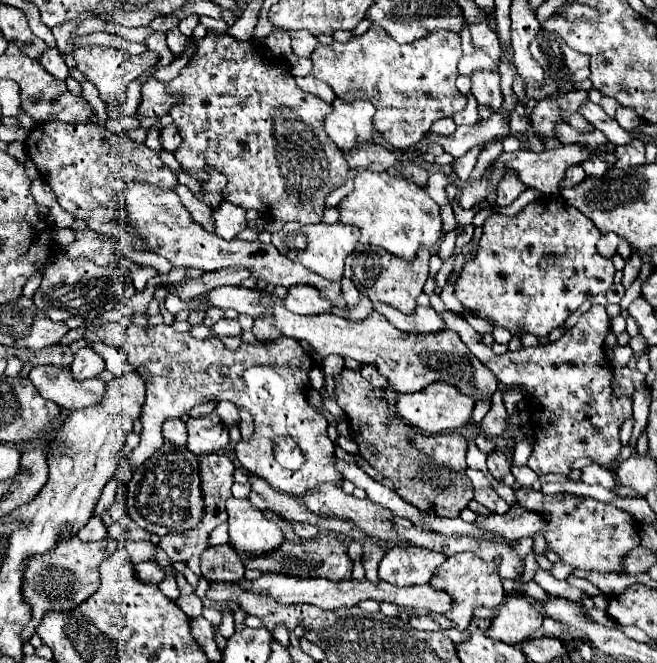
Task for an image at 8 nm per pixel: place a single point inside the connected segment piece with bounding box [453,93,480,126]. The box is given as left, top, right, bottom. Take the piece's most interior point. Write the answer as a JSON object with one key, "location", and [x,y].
{"location":[469,116]}

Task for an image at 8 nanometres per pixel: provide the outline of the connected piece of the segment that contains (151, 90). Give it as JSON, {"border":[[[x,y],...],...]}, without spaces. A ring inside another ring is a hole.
{"border":[[[148,78],[148,82],[142,86],[142,100],[140,100],[138,112],[148,118],[166,116],[172,102],[174,102],[172,96],[166,92],[166,88],[168,88],[166,82],[158,82],[156,78]]]}

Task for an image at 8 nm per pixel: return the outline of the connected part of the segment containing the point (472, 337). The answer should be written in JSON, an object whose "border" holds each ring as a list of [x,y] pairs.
{"border":[[[590,308],[578,320],[578,324],[566,332],[560,340],[544,346],[522,348],[520,352],[506,352],[496,356],[490,346],[480,344],[480,334],[454,312],[442,312],[442,318],[450,330],[454,330],[462,342],[478,356],[498,380],[506,386],[518,386],[528,392],[530,402],[530,428],[534,432],[534,450],[528,466],[540,474],[564,474],[572,472],[572,462],[580,456],[590,456],[598,464],[606,466],[620,454],[620,426],[632,418],[632,398],[614,396],[612,370],[604,354],[604,338],[610,328],[606,308]]]}

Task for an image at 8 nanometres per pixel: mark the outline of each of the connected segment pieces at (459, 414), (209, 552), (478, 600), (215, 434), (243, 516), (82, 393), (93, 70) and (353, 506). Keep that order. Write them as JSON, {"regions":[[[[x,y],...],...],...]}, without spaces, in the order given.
{"regions":[[[[434,382],[432,386],[426,386],[424,390],[414,392],[414,394],[398,394],[396,404],[394,404],[396,414],[404,422],[420,428],[426,434],[442,434],[442,432],[456,430],[456,428],[468,424],[472,408],[474,408],[474,400],[470,396],[466,396],[466,394],[458,392],[454,386],[442,384],[442,382]]],[[[228,544],[208,546],[200,558],[202,576],[208,582],[238,582],[244,578],[244,564]]],[[[462,552],[462,554],[454,554],[454,556],[446,558],[444,564],[440,566],[440,570],[436,570],[436,574],[430,578],[430,584],[434,586],[434,590],[444,590],[452,598],[452,610],[448,610],[448,614],[444,614],[444,616],[448,620],[452,620],[456,630],[468,628],[468,624],[472,620],[472,610],[476,606],[496,608],[504,600],[502,582],[498,576],[498,560],[484,562],[478,556],[474,556],[472,552]]],[[[216,412],[204,414],[200,418],[190,418],[186,422],[186,428],[188,428],[186,446],[196,456],[204,456],[208,452],[218,452],[230,442],[228,428],[224,426],[224,422],[220,424],[220,416]]],[[[230,498],[228,510],[228,544],[248,558],[260,558],[272,554],[276,546],[284,540],[280,528],[264,518],[264,514],[250,504],[250,500]]],[[[36,366],[30,370],[32,384],[38,388],[42,398],[52,400],[60,408],[76,410],[94,406],[104,396],[104,380],[90,378],[84,382],[78,382],[72,378],[68,368],[56,368],[56,366]]],[[[84,46],[84,48],[74,48],[72,56],[78,64],[78,70],[86,74],[86,78],[98,88],[100,98],[106,106],[120,106],[126,100],[126,88],[128,84],[138,78],[144,70],[152,68],[158,64],[160,56],[156,52],[142,52],[138,56],[130,56],[130,54],[122,54],[114,48],[104,48],[104,46]]],[[[320,486],[320,490],[312,490],[312,494],[304,494],[304,504],[308,506],[308,510],[312,510],[314,514],[320,516],[336,516],[336,518],[344,518],[354,522],[356,526],[360,526],[362,530],[366,530],[372,536],[378,536],[382,540],[388,540],[394,546],[408,546],[406,542],[402,542],[396,534],[394,534],[394,514],[378,504],[374,504],[372,500],[358,500],[352,494],[344,494],[340,486]]]]}

